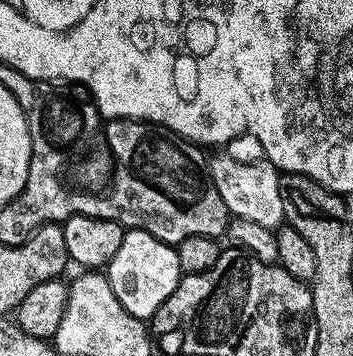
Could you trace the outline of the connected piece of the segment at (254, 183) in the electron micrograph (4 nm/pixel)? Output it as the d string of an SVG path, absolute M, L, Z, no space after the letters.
M221 150L217 157L209 160L209 172L213 175L215 190L223 197L230 217L255 222L258 226L265 226L274 230L285 224L283 214L283 198L279 198L279 182L281 176L277 167L271 161L236 160L229 150Z

